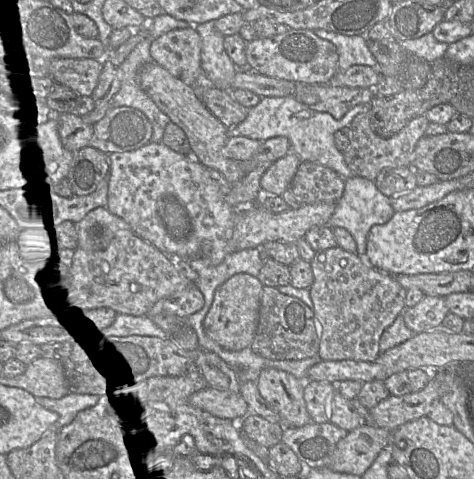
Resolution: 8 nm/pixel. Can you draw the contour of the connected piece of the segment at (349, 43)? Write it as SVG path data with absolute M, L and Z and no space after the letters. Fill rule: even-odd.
M322 29L312 31L337 48L338 72L345 72L354 65L366 65L378 69L377 60L368 48L368 40L365 36L347 36Z

